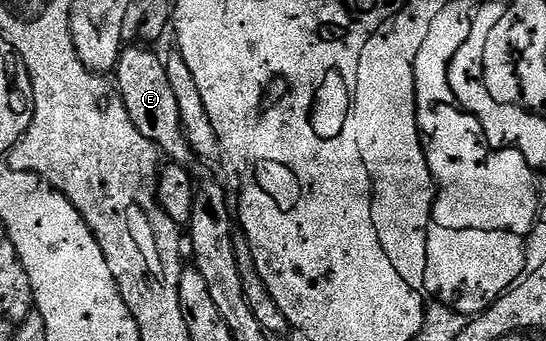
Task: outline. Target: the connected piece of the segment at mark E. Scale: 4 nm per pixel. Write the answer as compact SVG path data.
M128 45L121 50L114 72L115 90L126 105L126 113L130 113L130 121L134 121L134 129L138 129L138 133L142 133L146 141L153 143L160 150L161 156L179 163L181 167L191 168L192 159L194 160L192 143L184 130L178 97L174 97L174 85L168 76L165 60L160 60L152 52L154 50L147 46L137 46Z

